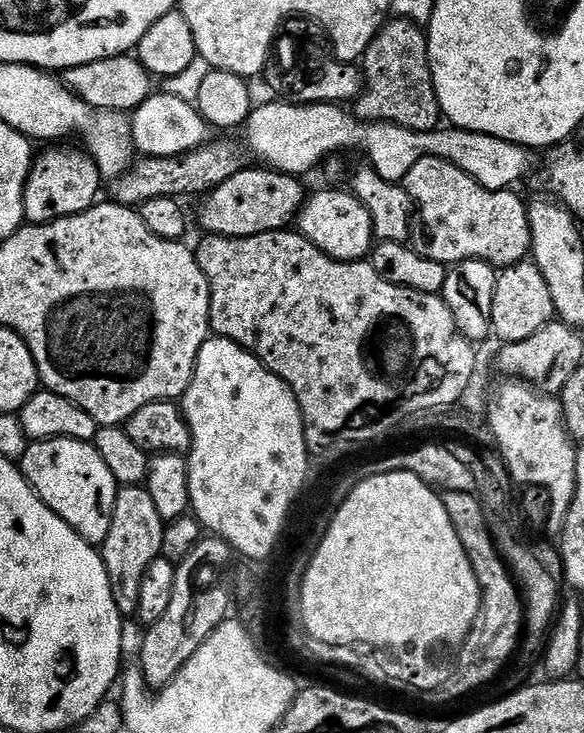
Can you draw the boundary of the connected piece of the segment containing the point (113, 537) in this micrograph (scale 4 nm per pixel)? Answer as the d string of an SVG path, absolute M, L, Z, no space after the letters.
M129 484L117 491L114 518L110 522L110 534L106 534L102 545L102 555L110 578L110 590L121 617L135 617L139 613L146 570L154 561L161 559L164 551L165 523L158 514L158 506L154 498L150 498L147 487Z

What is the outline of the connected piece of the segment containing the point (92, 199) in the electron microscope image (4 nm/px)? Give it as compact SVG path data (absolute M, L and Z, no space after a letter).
M48 146L44 153L40 152L35 157L32 164L32 168L29 170L28 181L24 187L24 218L28 224L47 224L49 220L59 220L62 216L73 216L79 212L85 212L88 208L92 207L93 204L97 203L98 197L96 196L100 192L100 184L102 185L102 177L98 166L92 161L92 157L88 155L87 151L81 150L79 147L76 148L52 148L56 146Z

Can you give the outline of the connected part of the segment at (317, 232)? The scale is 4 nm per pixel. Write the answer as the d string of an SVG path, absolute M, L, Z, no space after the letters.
M328 188L307 197L298 217L298 231L322 254L335 260L364 260L374 247L372 219L367 203L348 192Z

